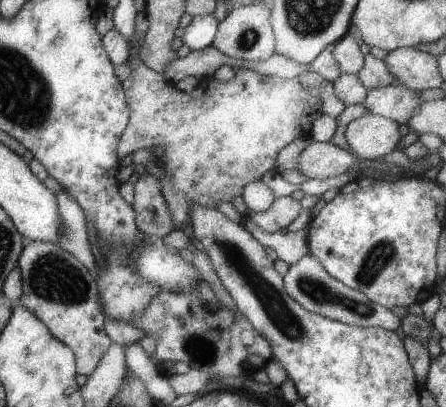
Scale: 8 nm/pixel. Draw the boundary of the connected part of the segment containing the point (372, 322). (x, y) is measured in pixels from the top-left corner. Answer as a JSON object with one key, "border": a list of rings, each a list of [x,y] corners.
{"border":[[[310,252],[298,262],[289,265],[284,281],[287,292],[294,300],[310,312],[330,320],[357,327],[389,328],[390,331],[395,331],[400,326],[400,319],[390,309],[372,302],[363,292],[336,280]]]}

